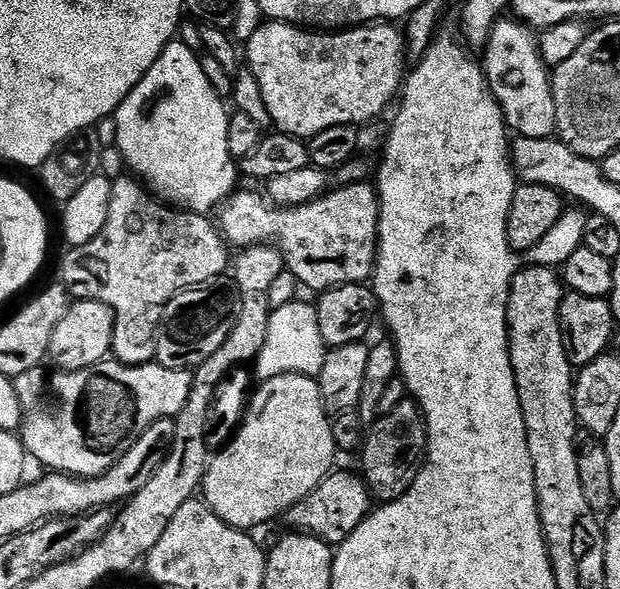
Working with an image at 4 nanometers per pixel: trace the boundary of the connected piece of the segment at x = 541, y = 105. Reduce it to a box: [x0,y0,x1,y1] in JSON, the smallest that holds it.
[481,19,557,138]

